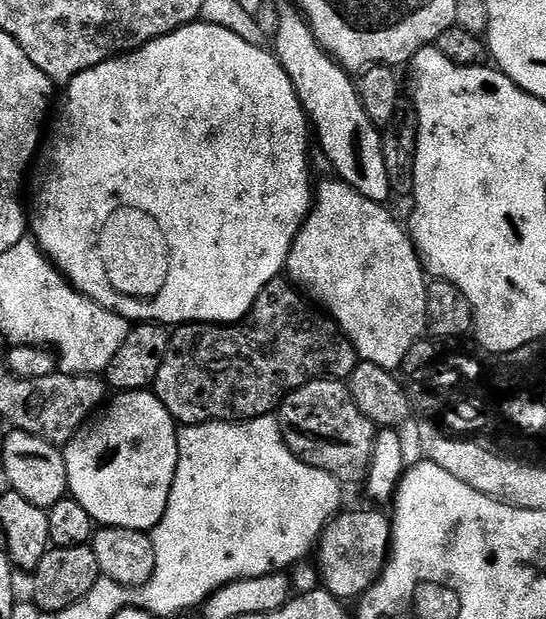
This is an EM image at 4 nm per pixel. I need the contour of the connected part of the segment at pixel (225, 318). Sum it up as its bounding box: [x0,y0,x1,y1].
[31,22,315,326]

